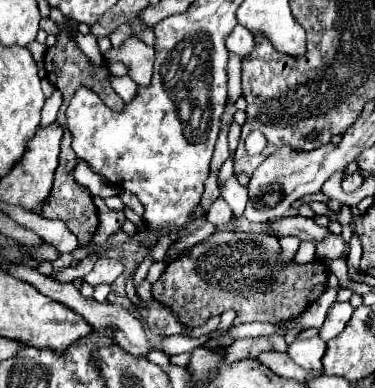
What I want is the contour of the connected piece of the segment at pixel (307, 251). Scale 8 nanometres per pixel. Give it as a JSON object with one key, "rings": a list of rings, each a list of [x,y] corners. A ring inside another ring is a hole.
{"rings":[[[301,241],[299,251],[295,255],[295,261],[297,263],[307,263],[311,259],[315,259],[315,241]]]}

